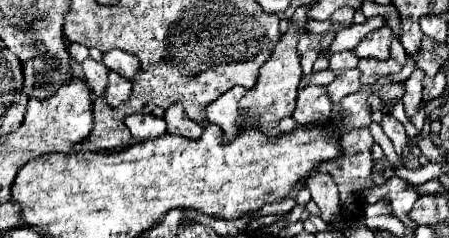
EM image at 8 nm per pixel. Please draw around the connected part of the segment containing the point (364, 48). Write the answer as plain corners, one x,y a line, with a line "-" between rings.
385,25
377,31
371,31
365,35
365,39
355,47
357,57
375,57
375,59
387,59
389,57
389,45
393,39
393,31

